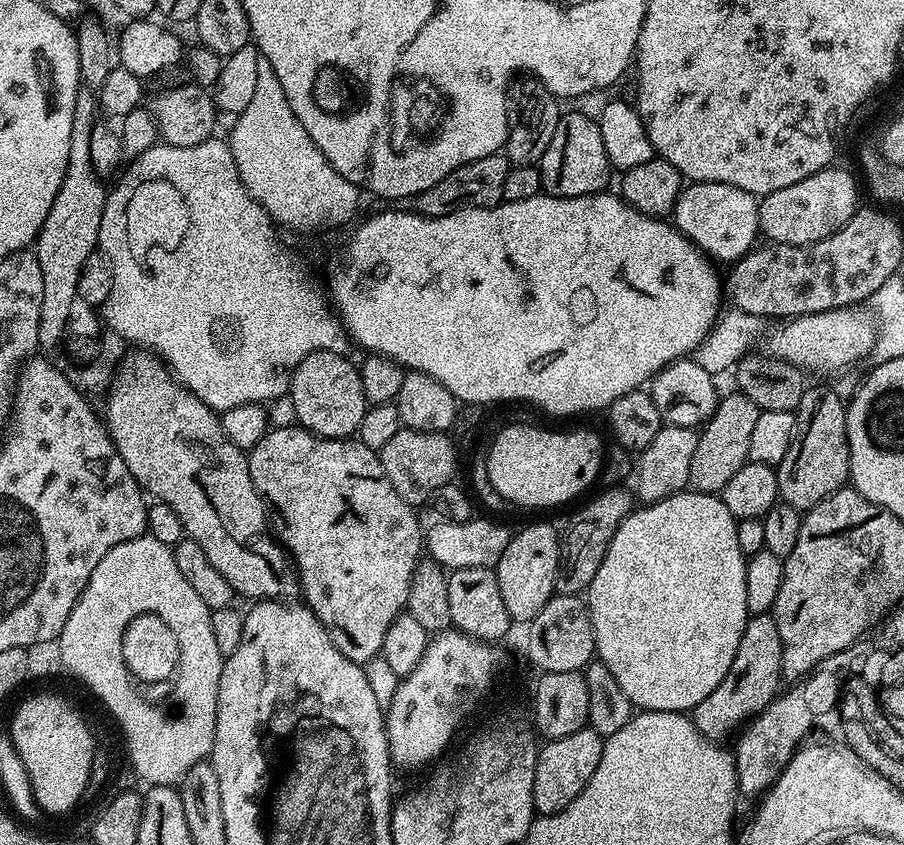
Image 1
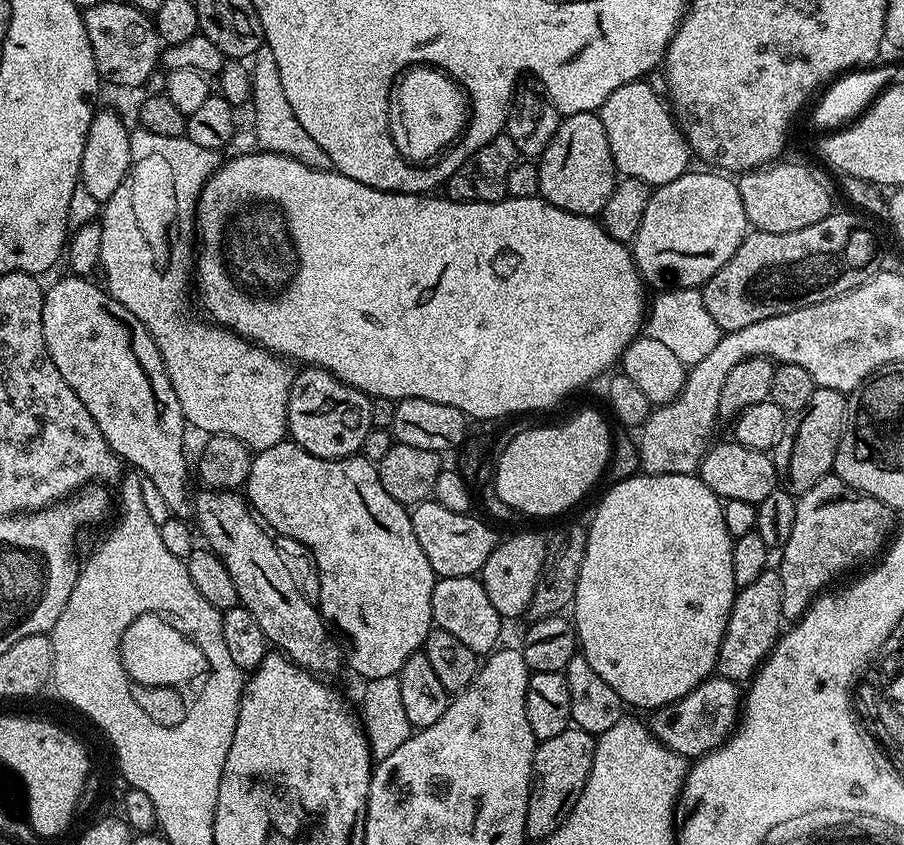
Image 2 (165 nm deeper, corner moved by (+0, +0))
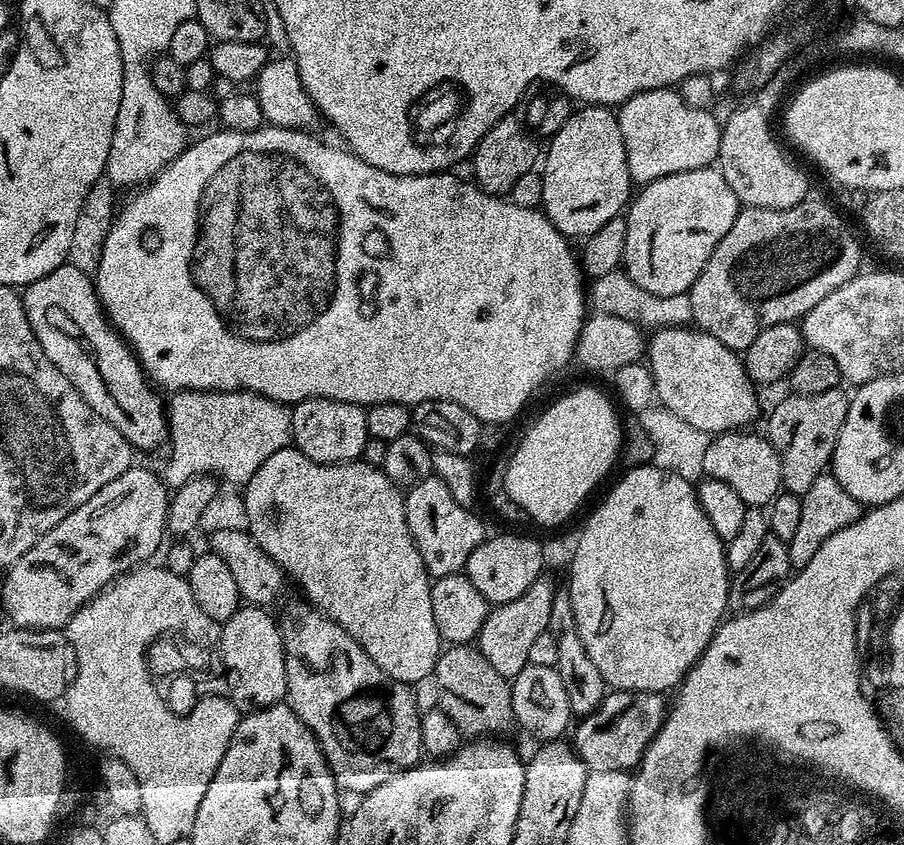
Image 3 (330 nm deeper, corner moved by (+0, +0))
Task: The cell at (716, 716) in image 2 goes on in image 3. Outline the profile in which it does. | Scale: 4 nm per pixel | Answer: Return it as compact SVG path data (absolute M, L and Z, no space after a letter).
M609 691L600 703L597 712L583 717L575 725L570 736L570 743L580 755L580 761L589 772L606 770L632 770L639 765L650 742L660 733L670 707L665 693L662 692L622 692Z

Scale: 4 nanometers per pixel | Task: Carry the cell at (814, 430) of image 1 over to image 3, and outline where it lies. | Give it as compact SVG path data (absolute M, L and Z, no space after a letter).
M838 387L826 390L826 394L809 396L788 394L785 400L777 402L777 414L789 416L796 423L792 428L792 437L789 438L788 445L780 452L783 491L793 492L794 495L803 498L806 490L814 486L816 479L829 471L838 434L848 417L850 396L844 391L843 387Z

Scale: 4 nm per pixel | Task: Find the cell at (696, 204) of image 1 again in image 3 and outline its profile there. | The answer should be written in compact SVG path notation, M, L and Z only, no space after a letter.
M712 166L651 180L635 193L626 212L628 229L623 271L627 272L631 280L638 282L642 290L650 290L650 294L669 296L687 292L702 274L710 254L714 254L714 246L718 246L718 242L726 238L730 226L734 226L734 218L741 207L734 190L726 186L726 178L722 178L720 171Z

